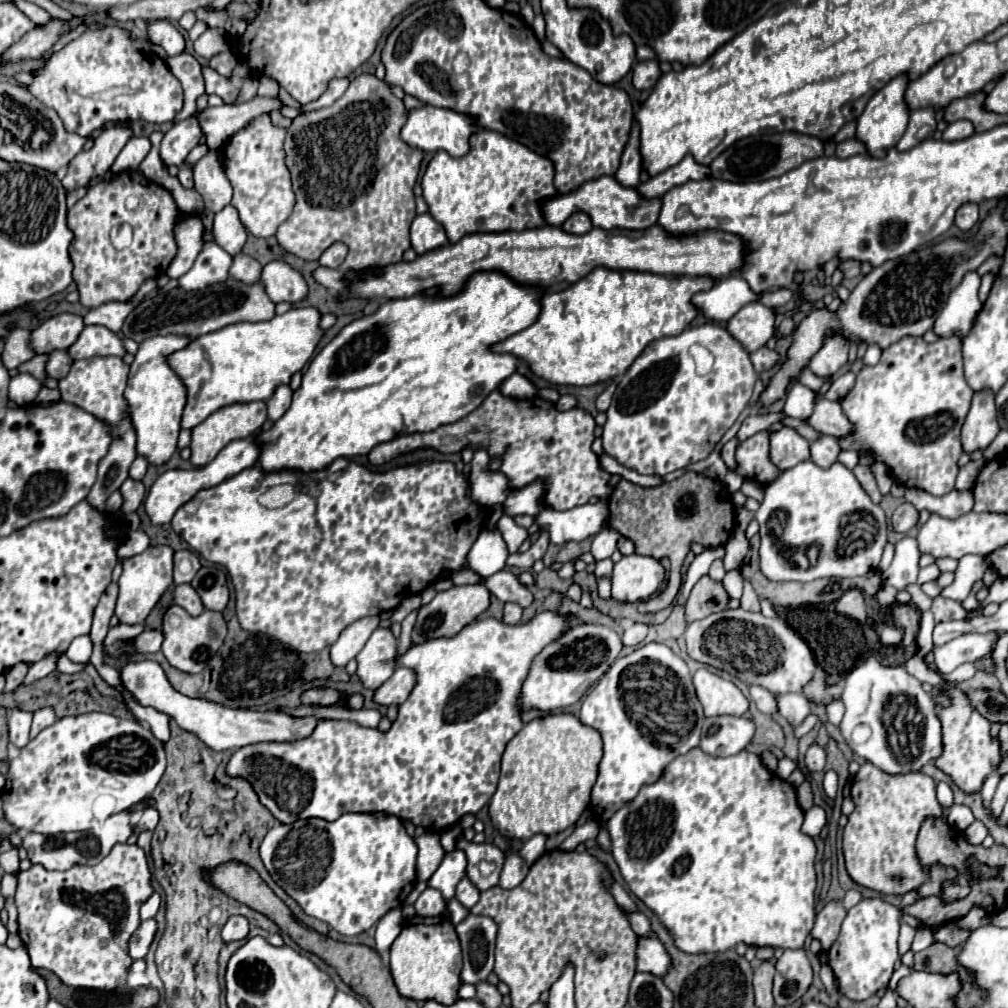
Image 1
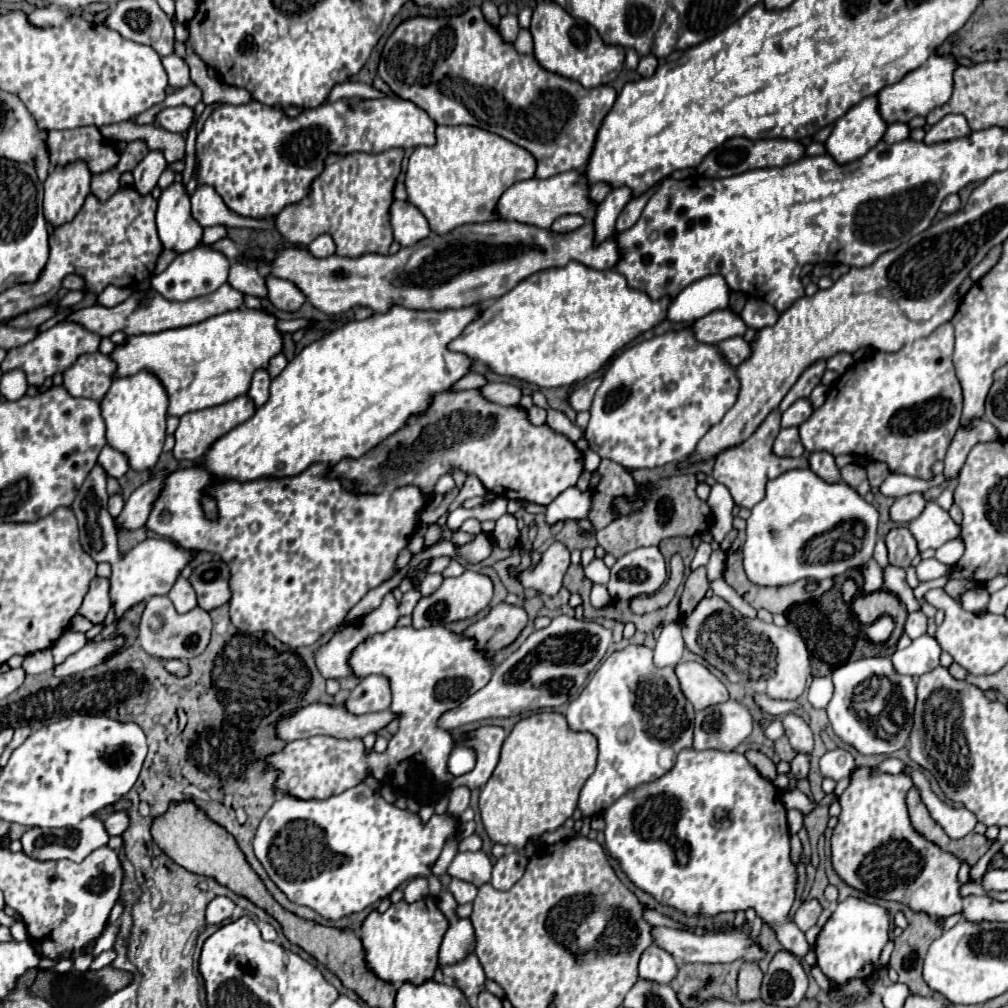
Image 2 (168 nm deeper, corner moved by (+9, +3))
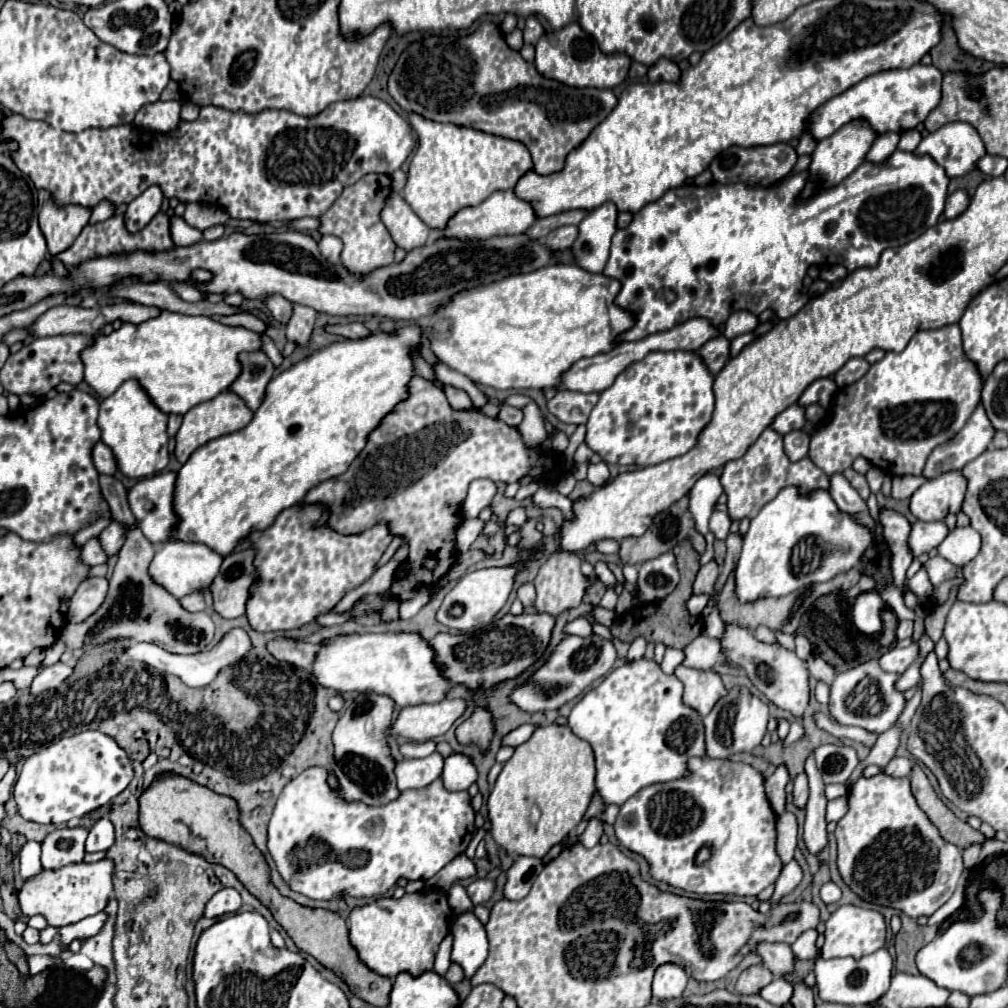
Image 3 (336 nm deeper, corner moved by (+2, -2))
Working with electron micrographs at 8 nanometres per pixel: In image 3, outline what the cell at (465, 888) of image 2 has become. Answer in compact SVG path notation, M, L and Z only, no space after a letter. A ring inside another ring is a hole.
M474 879L468 887L468 897L472 899L474 905L480 905L480 903L486 903L490 897L492 897L492 891L494 891L494 881L490 879Z

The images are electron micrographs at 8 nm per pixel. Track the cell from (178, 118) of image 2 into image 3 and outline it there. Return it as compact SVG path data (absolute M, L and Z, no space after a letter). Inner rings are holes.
M156 101L156 105L146 105L136 113L134 125L146 131L170 133L180 125L180 103L178 101Z

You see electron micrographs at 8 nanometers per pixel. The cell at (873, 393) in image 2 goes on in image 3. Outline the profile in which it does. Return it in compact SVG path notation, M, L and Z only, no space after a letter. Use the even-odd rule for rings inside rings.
M946 325L942 329L932 329L932 331L920 331L916 333L916 337L912 337L912 341L902 353L888 351L886 357L874 363L862 379L838 391L830 417L822 421L812 435L808 457L826 475L842 473L844 469L852 465L856 457L862 455L874 467L882 469L886 475L918 477L922 475L930 453L944 441L950 441L970 419L972 411L976 409L980 401L980 389L982 389L980 373L976 373L976 367L964 357L958 325Z

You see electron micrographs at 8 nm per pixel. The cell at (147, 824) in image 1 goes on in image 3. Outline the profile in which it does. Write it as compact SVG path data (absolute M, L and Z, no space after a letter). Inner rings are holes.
M108 817L96 821L88 835L88 851L106 851L114 845L114 825Z

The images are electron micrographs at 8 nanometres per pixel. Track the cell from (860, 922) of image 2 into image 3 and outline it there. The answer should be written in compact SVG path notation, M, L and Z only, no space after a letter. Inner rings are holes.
M842 905L826 921L826 933L824 933L826 941L822 947L822 959L836 959L836 957L860 959L868 953L874 953L886 945L886 929L888 927L882 913L872 909L862 909L856 905Z

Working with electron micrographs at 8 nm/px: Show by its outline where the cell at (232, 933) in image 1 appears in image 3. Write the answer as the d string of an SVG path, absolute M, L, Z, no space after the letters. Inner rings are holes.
M222 889L210 899L204 915L206 917L222 917L222 915L230 915L230 913L240 911L240 907L242 907L240 893L236 889Z

